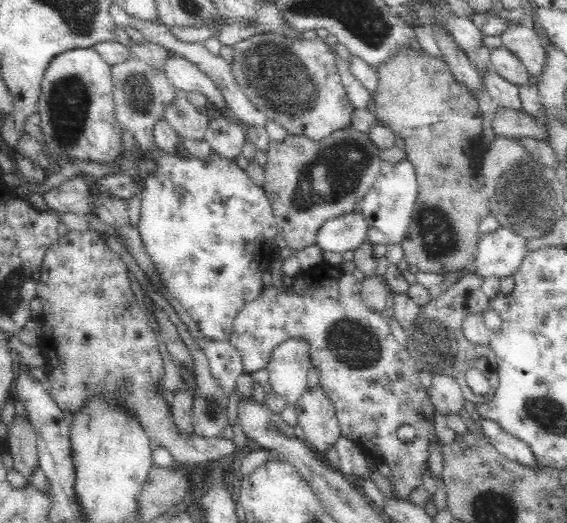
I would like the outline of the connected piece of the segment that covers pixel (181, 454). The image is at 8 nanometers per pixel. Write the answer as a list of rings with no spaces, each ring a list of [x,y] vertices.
[[[69,229],[64,235],[59,235],[56,241],[50,242],[43,253],[35,293],[42,305],[37,345],[49,359],[45,381],[42,383],[46,393],[65,413],[70,423],[92,401],[99,401],[109,409],[125,413],[138,422],[152,447],[157,445],[170,453],[178,468],[193,465],[202,470],[208,461],[232,455],[233,445],[230,444],[229,434],[213,438],[200,437],[192,432],[182,432],[176,425],[169,397],[162,386],[164,363],[158,348],[160,339],[156,338],[158,335],[150,317],[136,300],[126,264],[112,252],[102,236],[100,232],[92,229]]]

